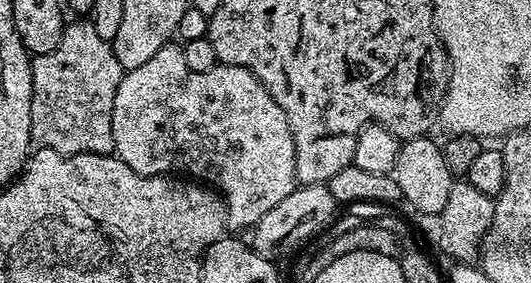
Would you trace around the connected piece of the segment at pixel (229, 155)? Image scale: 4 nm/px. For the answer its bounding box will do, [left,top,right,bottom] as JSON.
[111,43,297,230]

